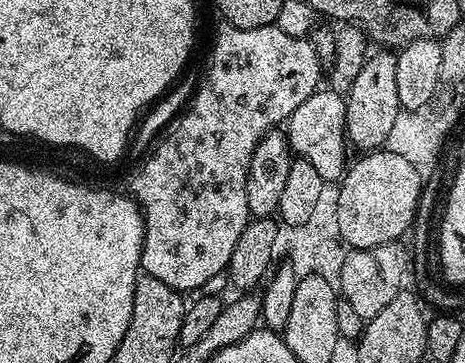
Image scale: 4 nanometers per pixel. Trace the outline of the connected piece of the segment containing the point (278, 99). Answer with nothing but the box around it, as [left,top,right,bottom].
[131,24,323,292]

